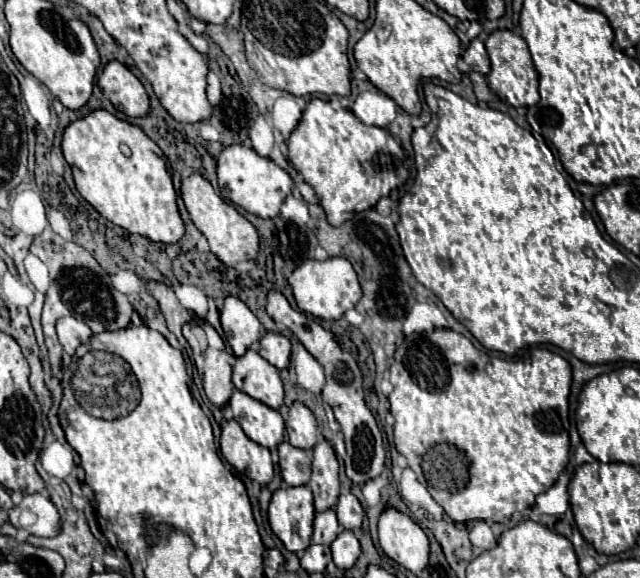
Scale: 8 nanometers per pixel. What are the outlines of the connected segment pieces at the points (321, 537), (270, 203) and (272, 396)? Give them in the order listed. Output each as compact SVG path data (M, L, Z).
M326 509L326 511L318 511L314 517L314 535L312 541L314 543L326 543L330 545L334 541L334 535L338 535L340 523L336 519L334 509Z
M228 145L218 157L220 195L258 217L274 219L280 213L282 201L290 195L292 185L294 185L292 177L282 167L278 167L272 159L258 155L252 147Z
M248 349L242 357L236 357L232 383L236 389L274 409L280 409L284 403L284 389L278 369L254 349Z

